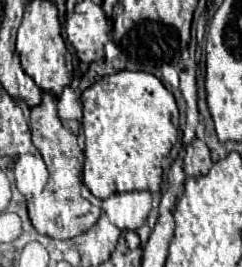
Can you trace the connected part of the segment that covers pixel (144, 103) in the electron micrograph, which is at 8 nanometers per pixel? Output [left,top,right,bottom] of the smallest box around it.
[82,70,179,200]

